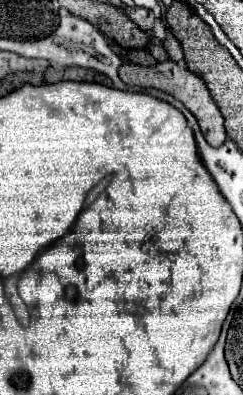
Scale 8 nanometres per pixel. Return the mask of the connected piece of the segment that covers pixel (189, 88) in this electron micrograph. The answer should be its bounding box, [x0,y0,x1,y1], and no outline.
[119,60,227,146]

